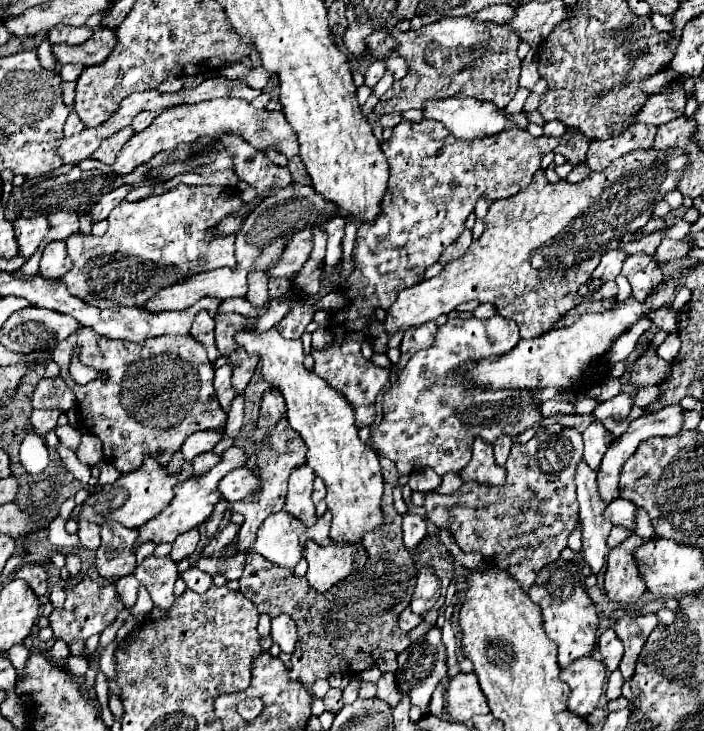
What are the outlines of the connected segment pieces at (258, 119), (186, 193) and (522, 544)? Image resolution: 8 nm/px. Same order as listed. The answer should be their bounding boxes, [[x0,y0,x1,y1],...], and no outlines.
[[111,98,299,176],[61,186,243,308],[425,424,583,590]]

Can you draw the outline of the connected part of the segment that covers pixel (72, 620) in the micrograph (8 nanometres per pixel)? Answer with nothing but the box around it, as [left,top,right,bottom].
[49,578,123,644]

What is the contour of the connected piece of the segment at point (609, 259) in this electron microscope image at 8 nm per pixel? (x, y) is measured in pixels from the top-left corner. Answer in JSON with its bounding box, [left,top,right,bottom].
[593,250,627,282]

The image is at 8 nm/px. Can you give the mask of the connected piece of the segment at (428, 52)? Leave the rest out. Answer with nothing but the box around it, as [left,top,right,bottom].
[365,18,521,116]

